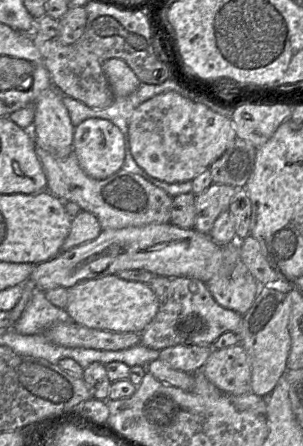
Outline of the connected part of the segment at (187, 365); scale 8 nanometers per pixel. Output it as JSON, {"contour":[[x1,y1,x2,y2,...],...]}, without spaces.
{"contour":[[176,345,162,349,159,359,172,369,194,373,200,371,212,350,211,346]]}

